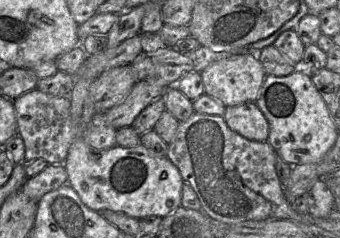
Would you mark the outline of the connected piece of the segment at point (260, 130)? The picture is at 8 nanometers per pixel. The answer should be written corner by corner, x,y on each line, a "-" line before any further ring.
256,102
226,107
223,118
228,127
241,136
252,141
268,141
269,122

